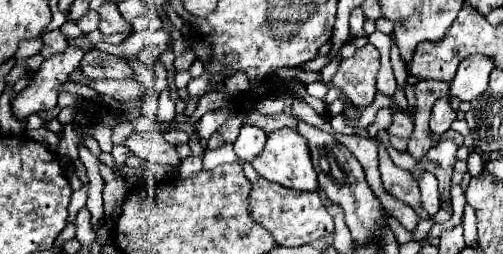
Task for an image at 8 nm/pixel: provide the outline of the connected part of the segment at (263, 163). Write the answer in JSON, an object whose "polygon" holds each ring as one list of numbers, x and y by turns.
{"polygon":[[282,127,282,129,276,129,268,135,266,139,266,147,264,151,252,161,254,169,266,177,268,181,272,183,280,183,284,187,290,187,290,189,298,189,298,191,314,191,318,187,318,181,316,181,316,171,312,167,312,161,310,161,310,149,308,149,308,141,304,137,300,137,300,133,292,127]]}

